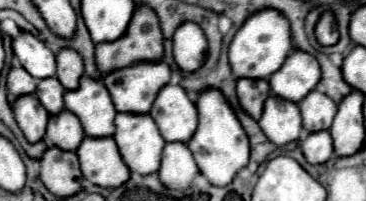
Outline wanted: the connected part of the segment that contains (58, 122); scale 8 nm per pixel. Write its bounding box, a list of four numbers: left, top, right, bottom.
[45,109,85,151]

